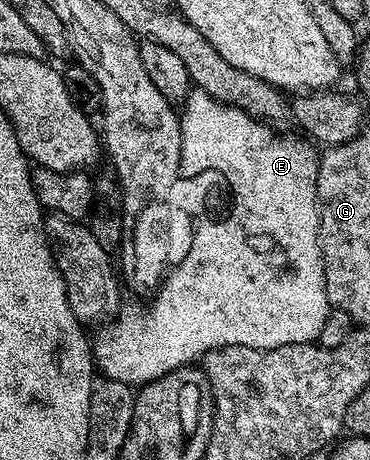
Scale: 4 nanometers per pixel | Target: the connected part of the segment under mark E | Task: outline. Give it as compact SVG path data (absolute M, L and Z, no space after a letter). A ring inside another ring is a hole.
M198 89L188 91L179 116L179 128L183 134L179 169L220 168L226 172L235 167L235 187L243 191L243 207L247 207L247 219L243 219L243 223L251 223L251 231L243 227L243 235L251 235L251 239L259 239L259 243L267 239L267 251L263 251L263 247L247 247L247 251L231 251L231 255L239 255L239 259L219 259L219 255L215 255L219 243L215 243L215 247L207 247L203 255L195 255L195 259L188 257L187 262L166 272L161 286L154 292L147 327L123 319L112 329L111 335L99 335L96 339L94 336L93 359L106 378L128 385L142 385L165 377L165 373L178 367L194 364L208 351L217 351L221 347L268 351L281 345L318 340L333 308L325 293L325 269L319 248L317 151L314 146L306 147L295 139L282 139L267 127L270 126L266 122L246 115L241 109L218 103L209 97L209 93Z

